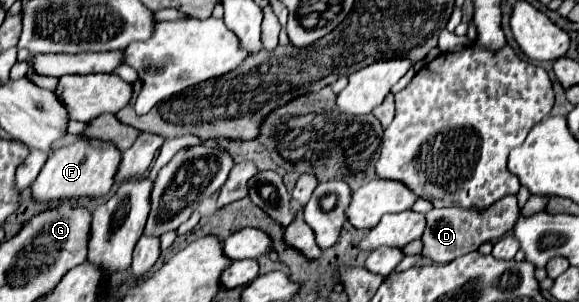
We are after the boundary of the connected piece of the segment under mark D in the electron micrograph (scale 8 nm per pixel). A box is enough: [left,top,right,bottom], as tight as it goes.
[422,197,520,263]

